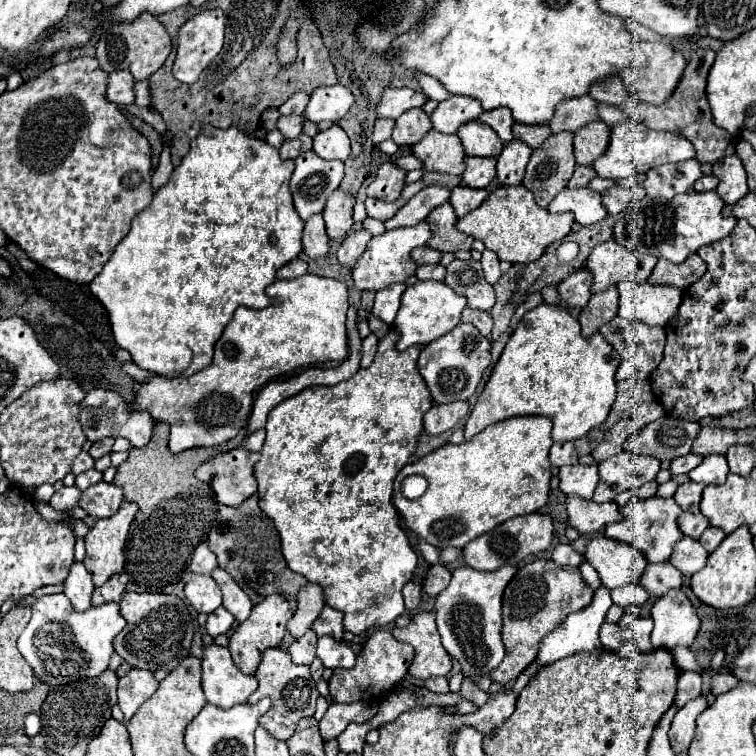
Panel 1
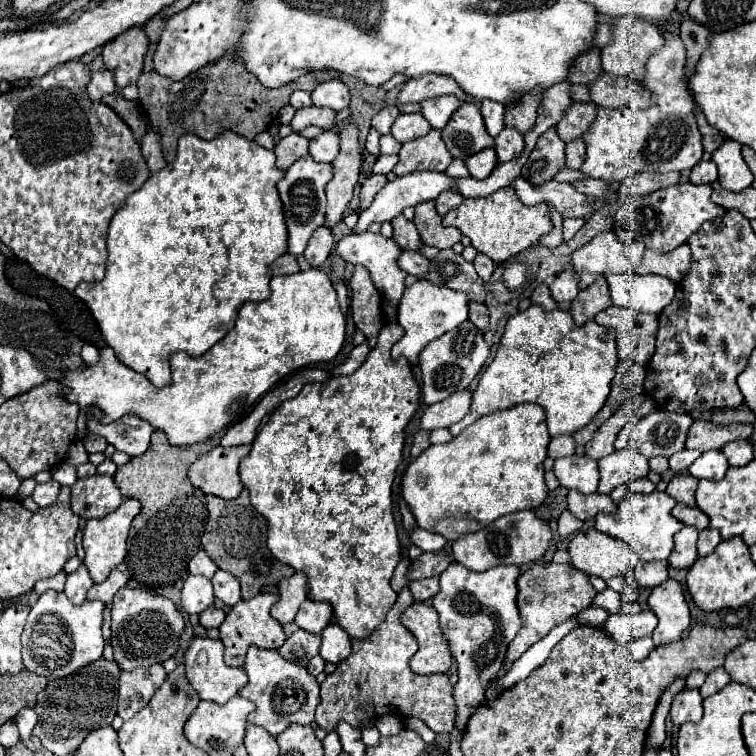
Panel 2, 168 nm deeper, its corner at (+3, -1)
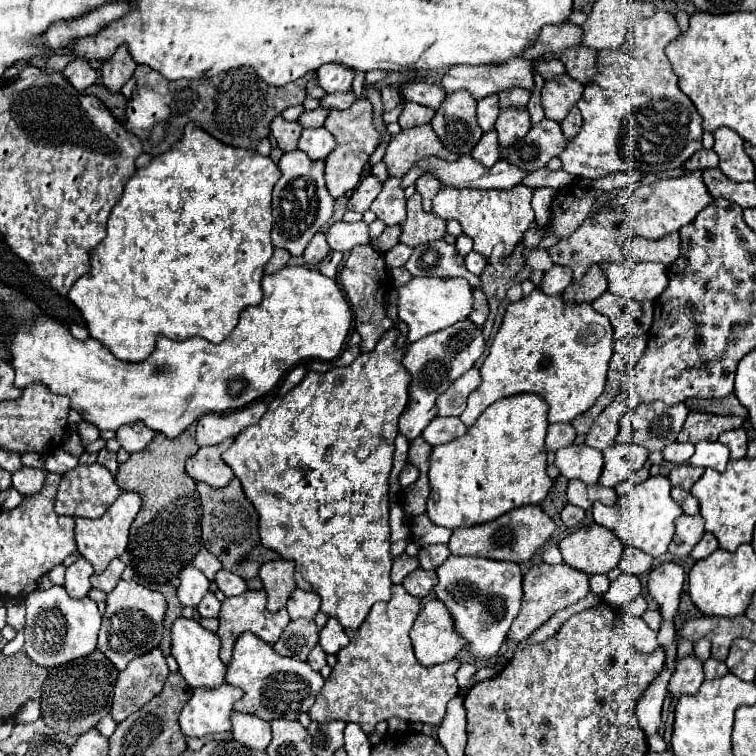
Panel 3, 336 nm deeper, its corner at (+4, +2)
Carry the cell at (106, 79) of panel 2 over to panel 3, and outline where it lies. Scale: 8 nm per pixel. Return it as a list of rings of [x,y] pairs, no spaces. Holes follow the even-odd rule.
[[[85,58],[73,60],[73,62],[63,70],[63,76],[65,76],[79,92],[87,90],[87,88],[89,88],[91,84],[95,84],[97,78],[99,78],[97,70],[93,70]]]

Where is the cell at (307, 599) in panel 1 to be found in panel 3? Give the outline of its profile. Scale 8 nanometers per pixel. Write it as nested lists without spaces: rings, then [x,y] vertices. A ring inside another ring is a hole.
[[[275,560],[275,562],[267,562],[261,566],[261,580],[267,592],[267,610],[277,612],[281,610],[291,592],[297,588],[295,584],[295,562],[291,560]]]

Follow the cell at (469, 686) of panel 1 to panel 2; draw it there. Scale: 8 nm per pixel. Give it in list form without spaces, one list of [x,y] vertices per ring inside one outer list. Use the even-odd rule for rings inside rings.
[[[404,587],[378,629],[374,629],[366,639],[352,639],[350,655],[340,661],[336,671],[320,685],[322,703],[316,709],[318,727],[334,731],[340,721],[360,727],[384,713],[396,713],[404,717],[418,717],[436,733],[450,733],[454,727],[454,685],[448,681],[448,675],[418,675],[410,669],[410,657],[416,653],[418,643],[402,625],[400,613],[412,603],[412,593]]]

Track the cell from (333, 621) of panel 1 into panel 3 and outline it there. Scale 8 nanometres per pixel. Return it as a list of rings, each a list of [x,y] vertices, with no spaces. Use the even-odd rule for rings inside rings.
[[[295,590],[287,602],[287,610],[291,620],[297,618],[305,618],[305,620],[313,620],[315,614],[321,608],[321,598],[315,592],[305,592],[305,590]]]

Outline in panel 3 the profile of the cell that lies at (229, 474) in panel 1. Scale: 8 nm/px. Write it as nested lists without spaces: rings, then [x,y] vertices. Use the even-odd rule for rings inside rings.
[[[227,438],[227,442],[221,442],[217,446],[201,448],[195,456],[191,456],[187,460],[187,466],[185,466],[187,474],[195,482],[205,482],[205,484],[209,484],[213,488],[225,488],[235,478],[231,468],[221,458],[221,454],[231,444],[233,444],[233,438]]]

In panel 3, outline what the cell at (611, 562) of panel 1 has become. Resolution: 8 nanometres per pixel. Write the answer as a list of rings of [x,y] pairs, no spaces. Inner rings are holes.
[[[589,524],[559,542],[563,562],[585,574],[607,574],[621,560],[623,542],[607,528]]]

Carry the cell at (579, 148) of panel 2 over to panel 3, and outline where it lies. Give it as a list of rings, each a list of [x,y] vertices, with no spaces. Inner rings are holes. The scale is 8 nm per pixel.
[[[575,106],[575,108],[569,112],[569,116],[563,120],[563,124],[561,124],[563,136],[565,136],[567,140],[575,138],[575,136],[579,134],[579,130],[581,130],[581,124],[583,124],[583,120],[581,120],[581,114],[579,114],[579,110],[577,110],[577,106]]]

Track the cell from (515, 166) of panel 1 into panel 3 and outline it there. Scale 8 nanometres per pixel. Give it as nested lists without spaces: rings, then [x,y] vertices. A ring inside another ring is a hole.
[[[503,110],[495,124],[499,134],[499,146],[507,148],[519,142],[529,132],[529,112],[527,110]]]

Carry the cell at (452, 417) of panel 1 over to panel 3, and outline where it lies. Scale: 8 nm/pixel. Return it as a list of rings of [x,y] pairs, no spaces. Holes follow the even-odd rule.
[[[471,368],[463,378],[451,384],[439,398],[437,398],[437,416],[461,416],[465,410],[467,396],[477,390],[481,382],[481,374],[477,368]]]

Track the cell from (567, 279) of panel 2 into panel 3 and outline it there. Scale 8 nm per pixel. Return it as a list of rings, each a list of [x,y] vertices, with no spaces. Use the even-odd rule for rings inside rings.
[[[553,266],[551,270],[545,272],[543,282],[541,282],[541,290],[547,296],[561,296],[563,290],[573,282],[573,274],[569,266]]]

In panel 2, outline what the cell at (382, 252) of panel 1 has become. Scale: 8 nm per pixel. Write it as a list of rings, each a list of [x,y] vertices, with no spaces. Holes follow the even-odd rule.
[[[352,231],[350,235],[342,237],[338,243],[336,243],[336,253],[344,259],[344,261],[350,261],[354,265],[364,265],[370,275],[372,275],[372,281],[376,285],[376,289],[382,293],[384,301],[388,301],[394,309],[398,307],[400,303],[400,297],[404,293],[404,277],[406,273],[398,267],[398,257],[402,253],[400,247],[396,247],[396,241],[394,239],[386,239],[386,237],[378,237],[376,233],[370,233],[370,231],[364,231],[364,233],[356,233]]]

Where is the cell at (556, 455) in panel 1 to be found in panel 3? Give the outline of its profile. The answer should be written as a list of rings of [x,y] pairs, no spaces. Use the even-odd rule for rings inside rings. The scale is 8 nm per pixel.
[[[551,424],[549,430],[547,430],[547,448],[557,452],[559,448],[565,448],[565,446],[571,446],[575,440],[575,430],[571,424]]]

